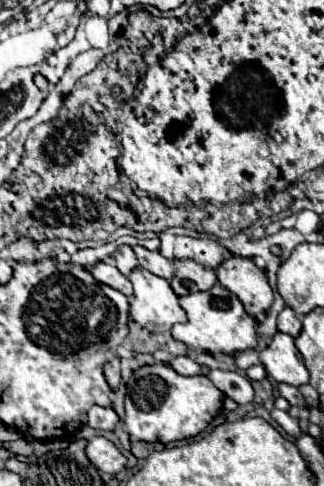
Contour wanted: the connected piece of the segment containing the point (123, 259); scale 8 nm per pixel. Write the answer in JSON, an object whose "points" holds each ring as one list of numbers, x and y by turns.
{"points":[[118,246,118,250,112,254,112,258,114,258,116,268,118,268,124,276,128,276,128,274,138,266,138,260,134,258,134,252,132,252,130,246]]}

